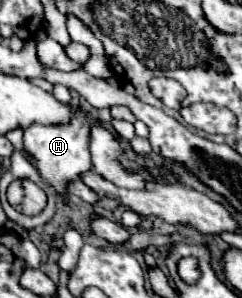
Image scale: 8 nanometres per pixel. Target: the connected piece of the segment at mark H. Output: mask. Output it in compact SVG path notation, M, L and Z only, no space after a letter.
M72 108L72 118L68 124L52 124L52 126L32 124L24 130L24 148L34 156L42 178L46 178L48 184L60 194L66 192L66 182L78 180L82 172L92 168L90 126L92 126L92 118L78 108Z

